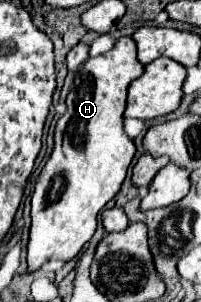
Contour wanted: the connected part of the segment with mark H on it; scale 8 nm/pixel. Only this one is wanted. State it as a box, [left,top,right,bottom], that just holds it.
[27,36,143,272]

